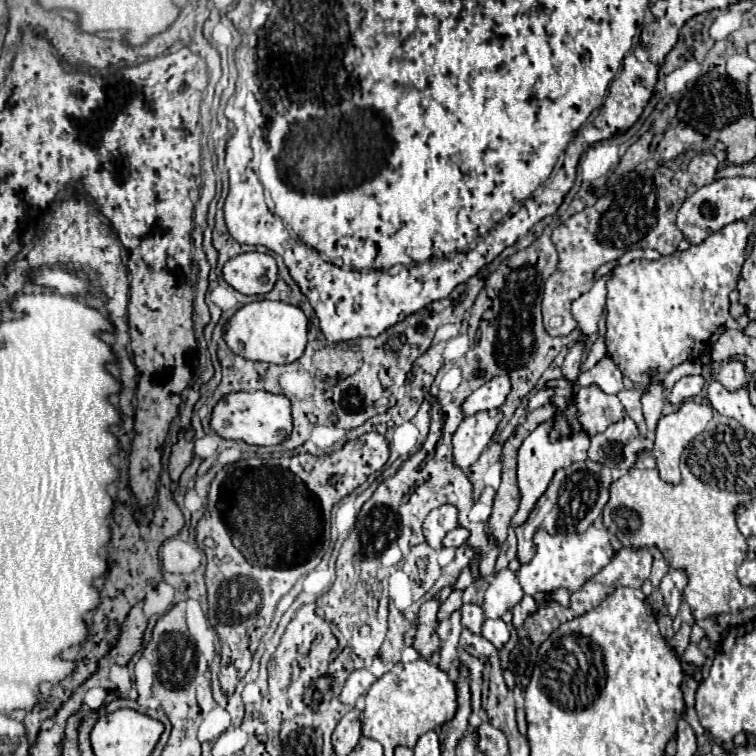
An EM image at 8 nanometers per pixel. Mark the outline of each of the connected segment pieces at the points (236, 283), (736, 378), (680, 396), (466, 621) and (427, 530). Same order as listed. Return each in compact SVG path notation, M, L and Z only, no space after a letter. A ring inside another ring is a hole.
M242 253L224 265L222 277L242 295L264 295L276 285L278 265L272 255Z
M730 359L720 365L720 371L716 375L716 381L720 381L728 391L738 391L748 387L748 373L746 365L738 359Z
M682 377L682 379L672 387L672 391L666 395L666 399L668 399L672 405L682 405L684 401L694 399L696 395L700 395L702 387L704 387L704 379L702 379L702 377Z
M462 605L460 609L462 615L462 625L466 629L470 629L472 633L480 633L482 631L482 623L484 623L484 611L480 605Z
M446 503L446 505L440 505L438 509L430 511L422 529L424 529L426 543L432 549L440 549L444 535L456 527L458 527L458 507Z

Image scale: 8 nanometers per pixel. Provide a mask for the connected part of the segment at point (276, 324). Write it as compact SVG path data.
M264 299L264 301L254 301L250 305L244 305L230 317L224 331L224 341L236 355L244 359L286 365L302 357L308 343L306 335L308 335L308 317L300 307L282 301Z

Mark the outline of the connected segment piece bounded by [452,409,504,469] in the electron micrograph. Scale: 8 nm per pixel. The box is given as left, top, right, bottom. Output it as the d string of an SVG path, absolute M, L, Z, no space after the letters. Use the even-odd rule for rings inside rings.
M498 409L496 415L490 415L488 411L478 411L460 423L452 439L454 463L458 467L468 469L480 457L482 449L492 441L490 437L496 433L502 417L502 409Z

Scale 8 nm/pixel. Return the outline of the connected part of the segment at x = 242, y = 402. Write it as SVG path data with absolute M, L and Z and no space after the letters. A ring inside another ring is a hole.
M240 391L230 393L212 411L212 429L224 439L244 441L248 445L272 447L282 443L292 433L292 407L284 395L272 395L266 391Z

